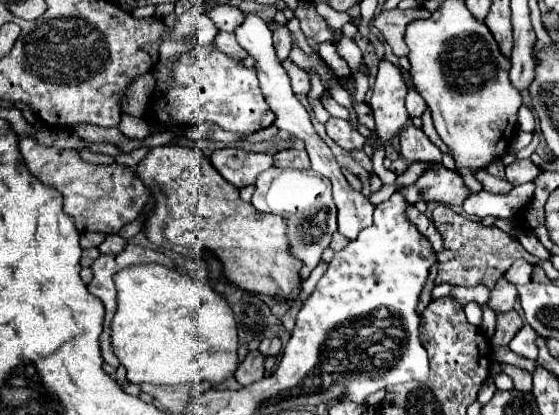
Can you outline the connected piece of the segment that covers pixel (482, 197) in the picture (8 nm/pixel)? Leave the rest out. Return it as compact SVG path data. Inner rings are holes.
M533 183L516 186L507 195L495 195L495 193L489 193L489 191L479 191L479 193L469 195L465 199L463 211L467 215L479 217L479 219L483 219L487 215L507 219L507 217L513 217L517 213L521 203L527 205L533 199L533 191L535 191Z

